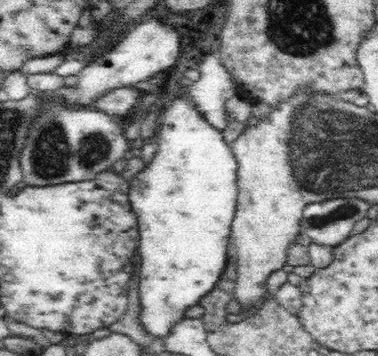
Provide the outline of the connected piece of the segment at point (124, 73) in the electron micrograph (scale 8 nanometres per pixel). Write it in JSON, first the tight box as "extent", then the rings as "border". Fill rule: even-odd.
{"extent":[54,16,182,105],"border":[[[149,16],[142,22],[134,25],[131,31],[123,37],[123,40],[116,44],[104,57],[88,63],[80,73],[78,73],[78,91],[69,91],[66,87],[56,91],[54,94],[70,98],[71,101],[91,105],[90,99],[96,95],[104,94],[117,88],[126,88],[139,81],[154,79],[162,75],[164,69],[170,69],[180,61],[180,51],[182,51],[182,33],[174,27],[164,23],[158,17]]]}

